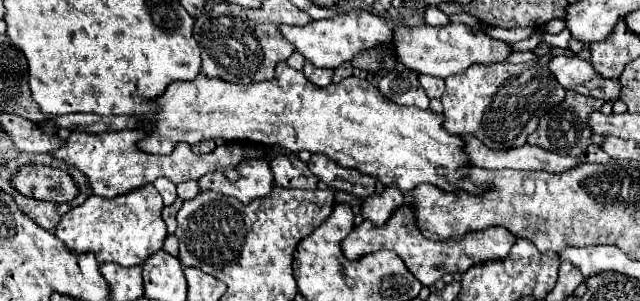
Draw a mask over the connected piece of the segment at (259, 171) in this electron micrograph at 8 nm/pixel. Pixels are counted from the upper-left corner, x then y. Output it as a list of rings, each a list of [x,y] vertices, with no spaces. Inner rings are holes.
[[[244,160],[238,170],[240,170],[238,182],[228,182],[224,174],[206,174],[204,178],[198,180],[200,188],[234,196],[242,204],[266,198],[274,188],[274,178],[268,160]]]

